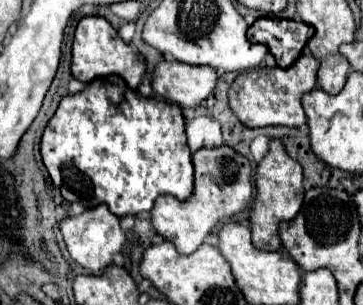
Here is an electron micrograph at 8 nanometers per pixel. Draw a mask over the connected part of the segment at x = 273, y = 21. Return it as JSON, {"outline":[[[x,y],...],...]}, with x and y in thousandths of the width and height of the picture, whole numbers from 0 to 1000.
{"outline":[[[716,56],[683,89],[683,128],[694,141],[722,141],[760,187],[766,220],[799,220],[843,154],[848,128],[865,115],[865,89],[760,56]]]}

